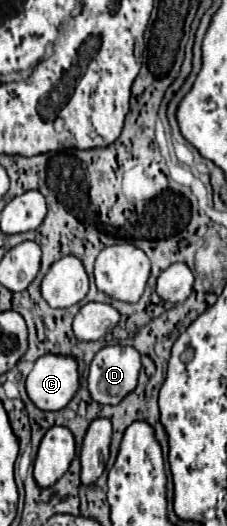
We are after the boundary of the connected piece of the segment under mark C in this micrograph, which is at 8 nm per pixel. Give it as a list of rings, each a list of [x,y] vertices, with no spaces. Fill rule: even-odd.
[[[42,355],[26,377],[28,397],[44,411],[66,407],[78,391],[78,363],[70,355]]]

